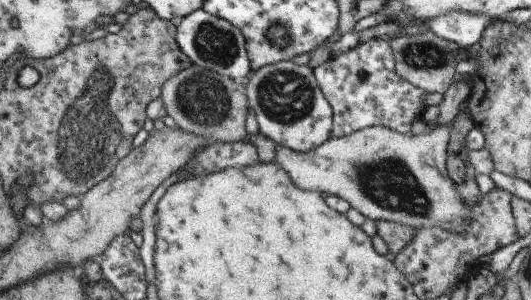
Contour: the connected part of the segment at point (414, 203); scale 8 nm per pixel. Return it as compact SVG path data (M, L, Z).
M458 75L456 80L446 89L439 107L439 115L435 119L435 126L427 134L412 136L403 135L388 127L369 126L365 129L350 133L340 138L329 138L319 147L308 152L294 152L293 150L275 145L274 161L285 173L291 177L291 181L299 189L307 191L321 191L329 195L337 195L343 198L353 209L356 209L363 217L384 222L393 222L419 228L439 228L446 232L461 234L472 219L470 211L459 198L459 194L453 186L453 180L447 175L446 149L449 143L449 124L458 113L457 107L462 101L466 101L470 94L471 77Z

